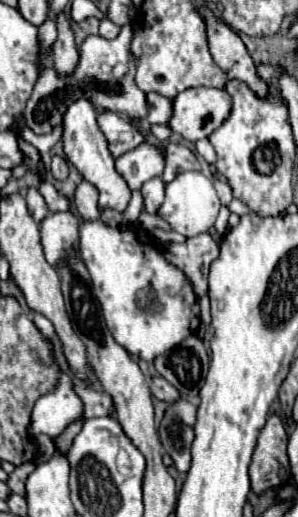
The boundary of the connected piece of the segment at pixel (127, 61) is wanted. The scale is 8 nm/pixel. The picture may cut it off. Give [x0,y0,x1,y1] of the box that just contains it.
[24,25,148,135]

